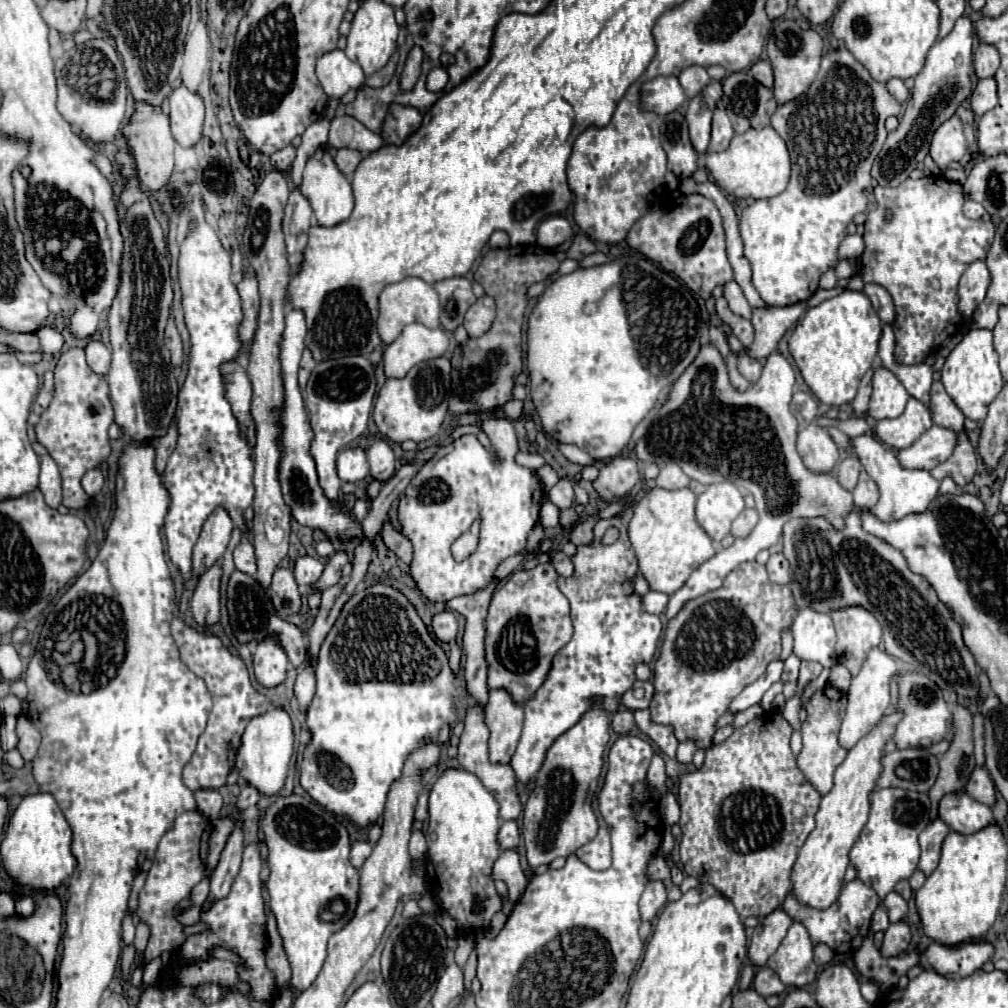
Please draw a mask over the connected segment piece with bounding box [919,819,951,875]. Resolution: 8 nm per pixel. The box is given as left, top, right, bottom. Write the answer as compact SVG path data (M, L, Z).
M935 819L933 823L927 825L927 829L919 835L919 845L921 845L921 859L919 859L919 869L925 875L931 875L937 865L939 865L939 855L941 855L941 845L951 829L943 825L943 821Z

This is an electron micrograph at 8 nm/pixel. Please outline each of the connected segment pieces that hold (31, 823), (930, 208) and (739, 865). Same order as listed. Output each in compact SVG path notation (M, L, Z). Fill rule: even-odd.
M35 793L25 797L9 819L5 839L1 843L3 867L21 885L35 889L55 889L75 871L75 855L71 853L73 833L51 793Z
M943 175L923 177L923 179L905 179L897 187L875 187L875 209L867 213L865 223L865 251L861 255L861 269L865 283L879 283L883 285L897 309L897 319L893 323L895 331L895 359L903 365L917 365L923 363L929 353L933 353L947 337L957 333L963 323L959 313L959 295L957 285L963 271L975 261L987 255L991 247L995 225L991 221L973 221L963 215L963 201L965 193L963 187L955 181L947 181ZM885 209L891 209L893 219L885 221Z
M773 709L759 717L755 717L745 727L733 731L733 735L721 745L713 745L705 751L705 763L701 769L687 771L679 777L679 805L681 805L681 863L683 871L695 877L699 883L711 883L719 889L737 909L737 913L745 917L765 917L777 907L781 907L785 895L791 891L793 881L793 865L795 857L815 827L813 817L817 813L821 793L805 779L801 769L797 767L795 757L789 749L793 727L781 715L781 711ZM725 801L733 801L729 815L723 811ZM799 803L805 807L803 817L795 817L793 805Z

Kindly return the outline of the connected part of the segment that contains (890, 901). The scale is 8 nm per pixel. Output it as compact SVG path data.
M891 891L891 893L883 899L883 905L885 905L885 909L887 909L891 921L905 919L905 915L907 915L907 901L905 901L899 893Z

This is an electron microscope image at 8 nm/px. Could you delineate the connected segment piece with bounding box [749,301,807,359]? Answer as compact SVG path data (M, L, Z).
M795 303L795 309L773 309L773 307L759 307L753 309L753 327L755 327L755 341L749 347L749 355L757 359L769 357L775 349L779 339L791 329L801 315L805 315L807 303Z

